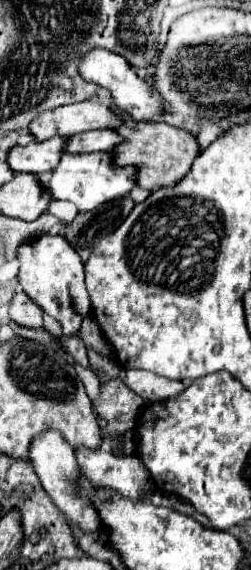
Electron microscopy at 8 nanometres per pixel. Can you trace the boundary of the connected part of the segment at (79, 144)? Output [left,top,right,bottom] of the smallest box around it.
[66,130,122,154]

